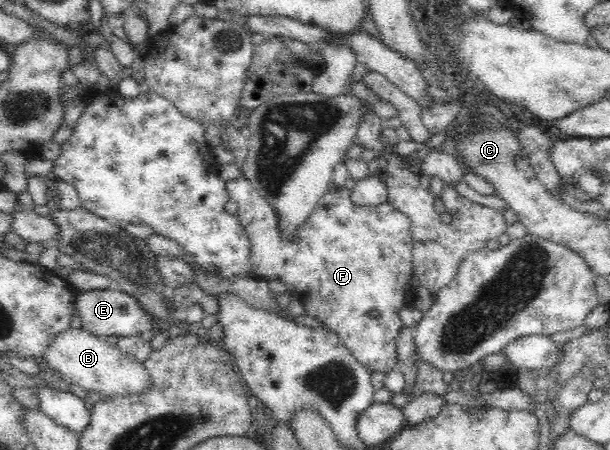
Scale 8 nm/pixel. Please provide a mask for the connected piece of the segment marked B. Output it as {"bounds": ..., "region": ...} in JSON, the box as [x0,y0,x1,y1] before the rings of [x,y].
{"bounds":[44,326,153,397],"region":[[[70,326],[57,337],[53,337],[44,357],[50,366],[49,370],[60,372],[61,380],[67,385],[80,385],[89,392],[97,391],[107,397],[147,393],[149,385],[153,385],[153,380],[143,362],[122,353],[116,345],[109,345],[104,338],[89,333],[82,327],[76,329]]]}

